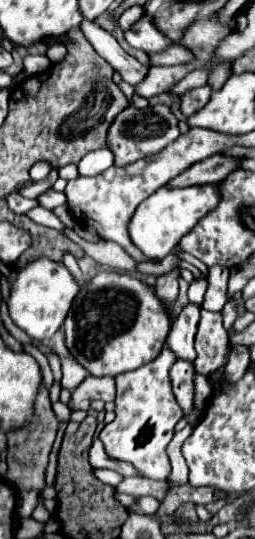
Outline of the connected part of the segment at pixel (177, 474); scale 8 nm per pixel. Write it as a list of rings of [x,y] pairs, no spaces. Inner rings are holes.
[[[190,424],[184,430],[176,430],[174,438],[168,444],[168,458],[170,458],[170,464],[172,464],[172,474],[170,474],[168,482],[172,482],[172,484],[184,484],[188,480],[188,466],[184,462],[180,448],[182,448],[184,440],[190,436],[190,432],[192,432]]]

